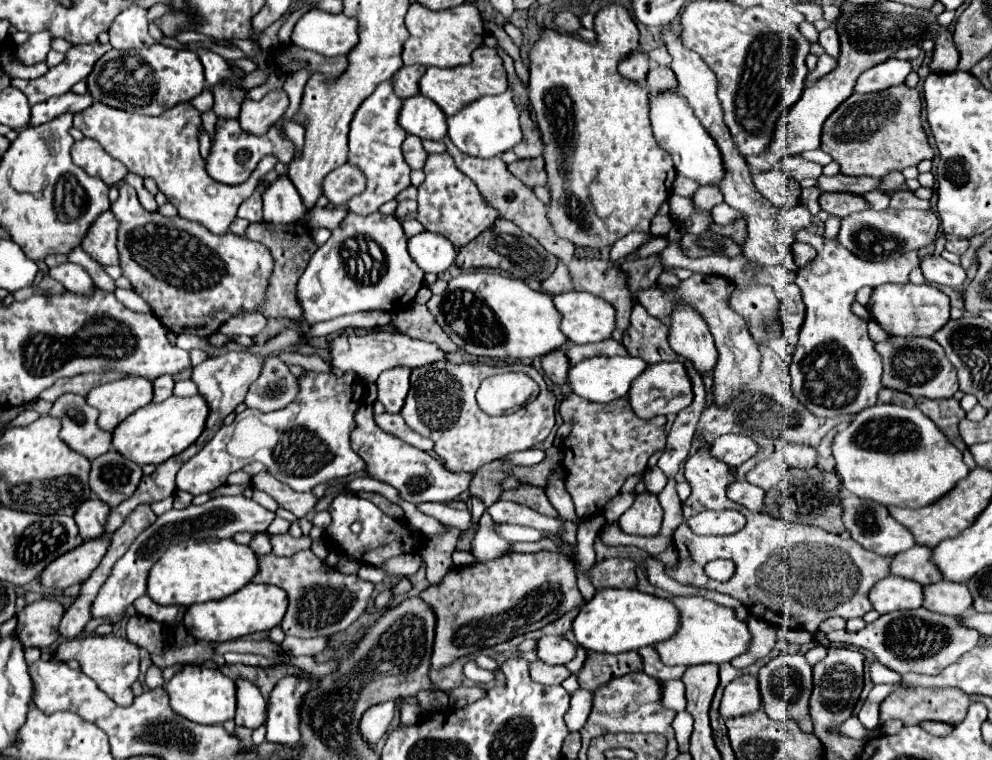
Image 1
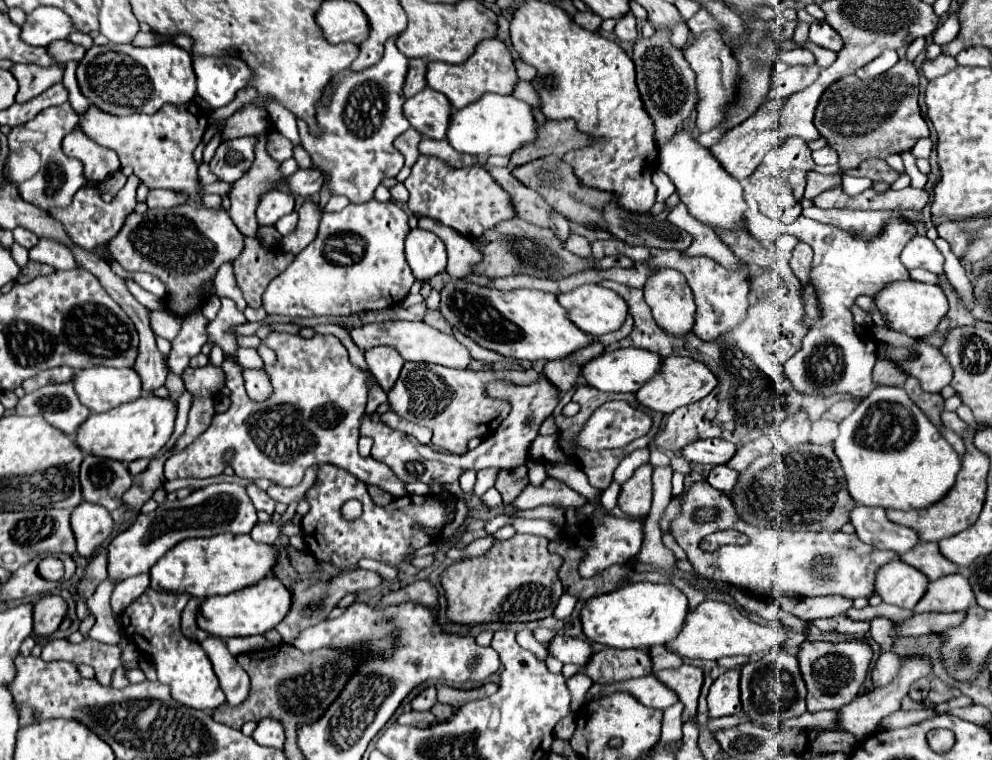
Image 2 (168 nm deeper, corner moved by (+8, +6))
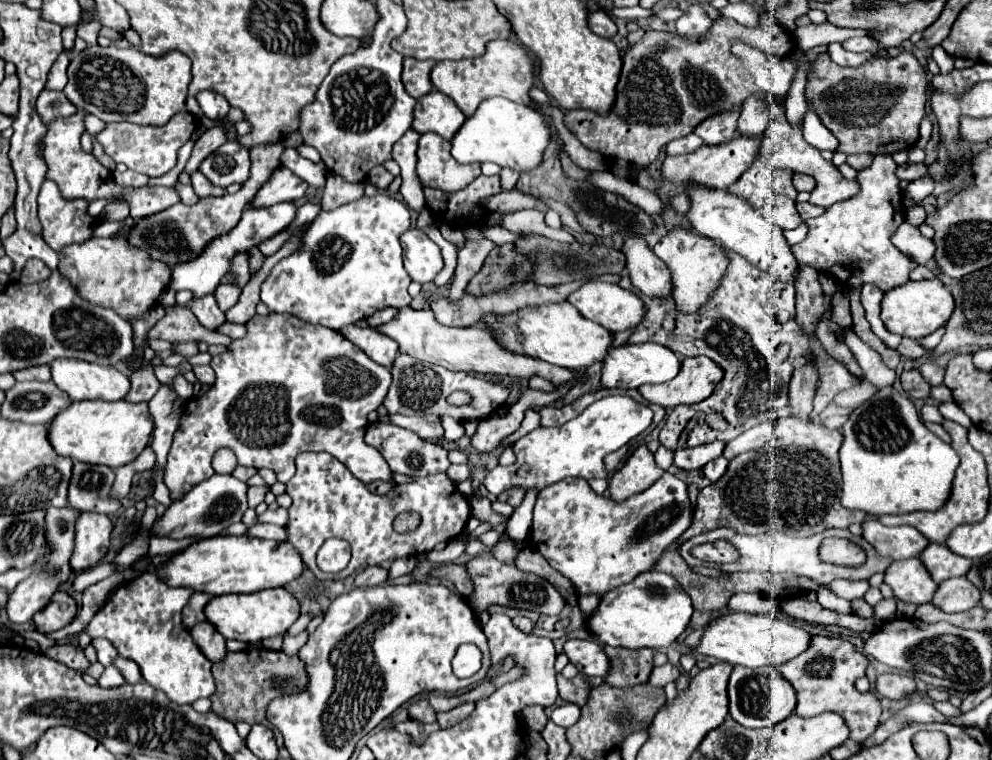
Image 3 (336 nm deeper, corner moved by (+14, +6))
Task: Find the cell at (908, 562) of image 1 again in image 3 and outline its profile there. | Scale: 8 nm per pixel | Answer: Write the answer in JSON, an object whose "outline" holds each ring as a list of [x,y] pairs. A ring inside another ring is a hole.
{"outline":[[[930,544],[924,552],[922,552],[922,562],[924,566],[930,570],[932,578],[940,584],[946,578],[954,578],[954,576],[966,576],[966,572],[972,566],[970,558],[958,556],[954,552],[948,550],[948,546],[944,544]]]}

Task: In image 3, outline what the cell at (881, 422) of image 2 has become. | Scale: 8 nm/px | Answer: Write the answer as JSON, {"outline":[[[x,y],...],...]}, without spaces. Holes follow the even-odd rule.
{"outline":[[[892,386],[858,406],[842,434],[842,506],[882,516],[938,510],[950,498],[958,454],[922,424],[914,404]]]}

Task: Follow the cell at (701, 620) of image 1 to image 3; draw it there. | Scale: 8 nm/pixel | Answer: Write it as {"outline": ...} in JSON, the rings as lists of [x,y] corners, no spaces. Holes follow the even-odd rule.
{"outline":[[[726,614],[708,624],[708,630],[704,632],[696,652],[700,656],[712,656],[716,660],[740,664],[748,668],[762,668],[762,666],[778,668],[780,664],[806,652],[810,646],[810,640],[812,640],[810,632],[772,614],[756,614],[756,616]]]}

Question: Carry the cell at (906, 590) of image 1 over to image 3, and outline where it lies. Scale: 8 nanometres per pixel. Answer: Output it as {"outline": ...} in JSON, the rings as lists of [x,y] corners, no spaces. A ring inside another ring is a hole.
{"outline":[[[920,558],[892,562],[886,570],[884,582],[892,588],[896,598],[912,604],[930,602],[938,588],[938,584],[930,578],[930,572],[926,570]]]}

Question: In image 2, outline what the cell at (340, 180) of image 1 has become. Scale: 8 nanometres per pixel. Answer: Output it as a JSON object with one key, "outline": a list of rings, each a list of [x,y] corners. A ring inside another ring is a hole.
{"outline":[[[298,168],[298,172],[288,178],[288,184],[290,184],[292,192],[302,196],[302,198],[316,196],[322,190],[324,174],[318,172],[318,170],[302,170],[302,168]]]}

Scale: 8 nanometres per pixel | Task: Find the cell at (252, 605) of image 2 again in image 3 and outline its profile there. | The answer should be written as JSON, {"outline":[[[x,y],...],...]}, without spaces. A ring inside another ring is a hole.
{"outline":[[[262,590],[254,594],[230,594],[214,596],[206,606],[206,618],[214,622],[218,632],[228,640],[242,640],[248,644],[258,644],[264,638],[284,634],[300,616],[300,602],[286,590]]]}

